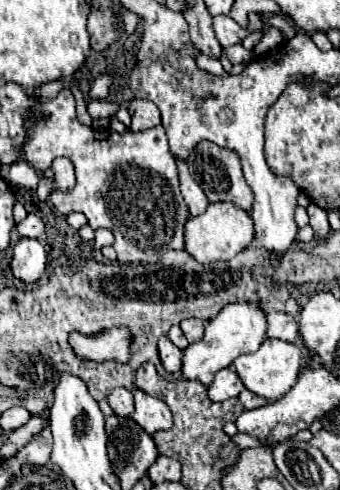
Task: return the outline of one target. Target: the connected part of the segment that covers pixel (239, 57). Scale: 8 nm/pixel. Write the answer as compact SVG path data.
M233 45L233 47L227 47L225 49L225 55L227 55L227 59L233 63L233 65L237 65L237 63L247 63L247 61L251 61L251 51L247 51L243 45Z

